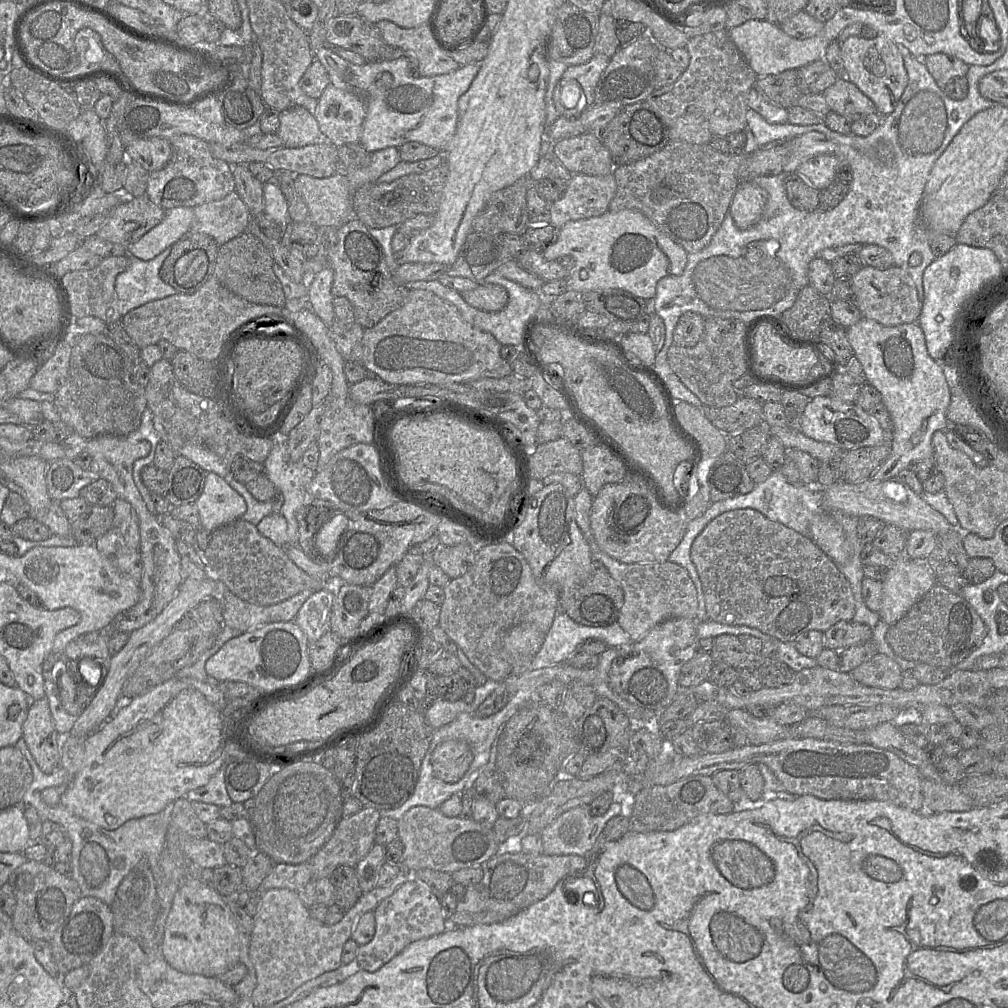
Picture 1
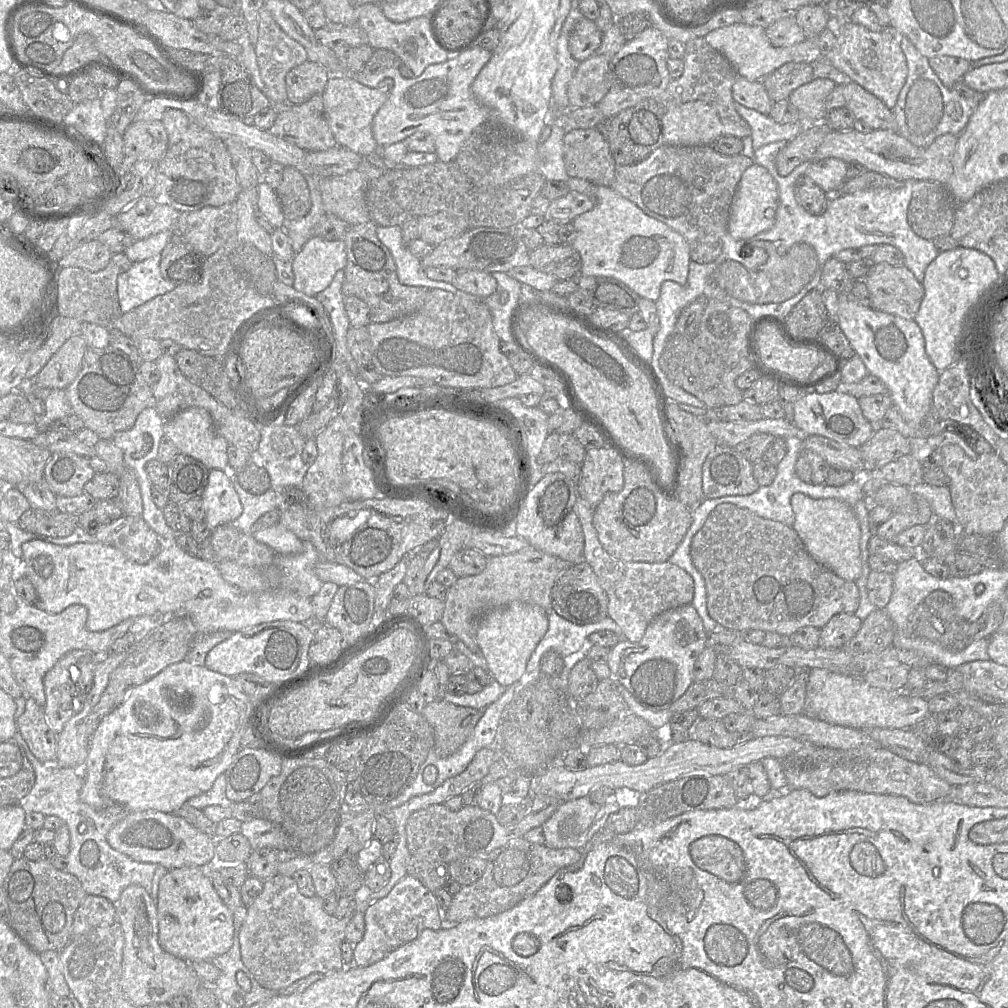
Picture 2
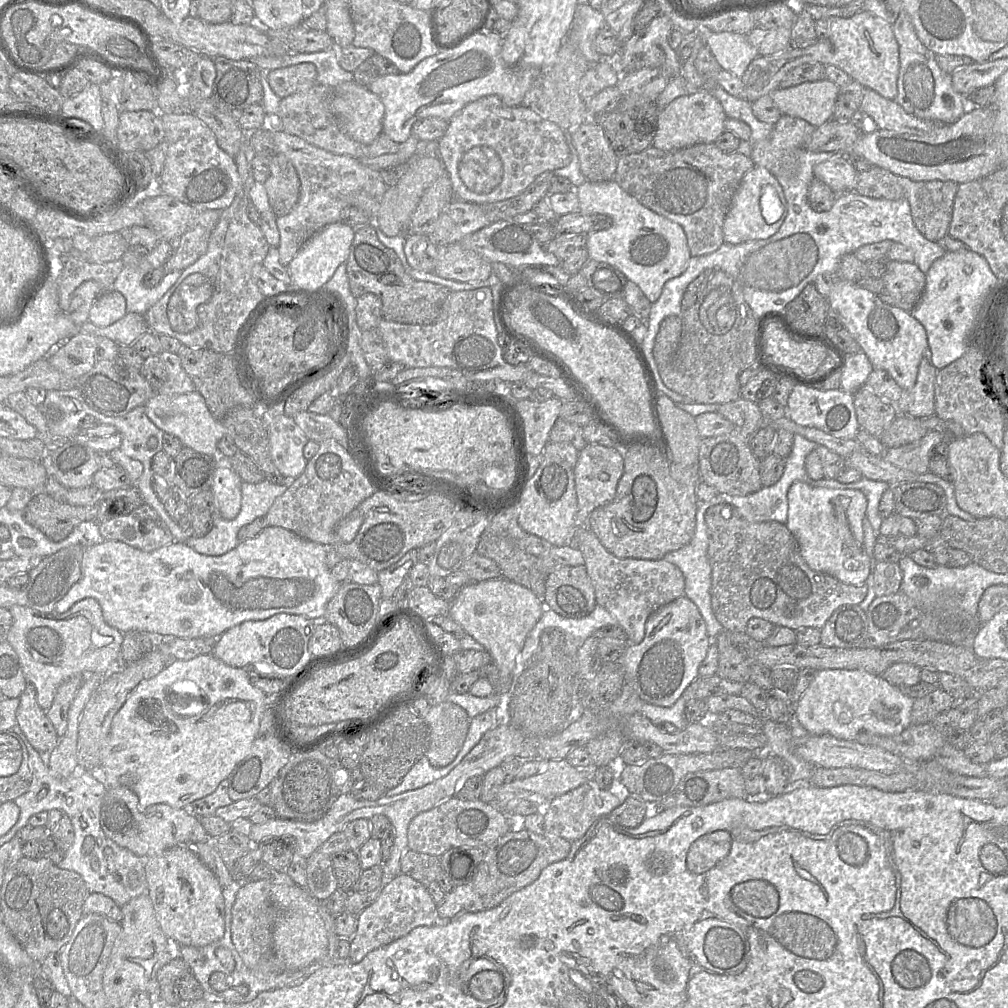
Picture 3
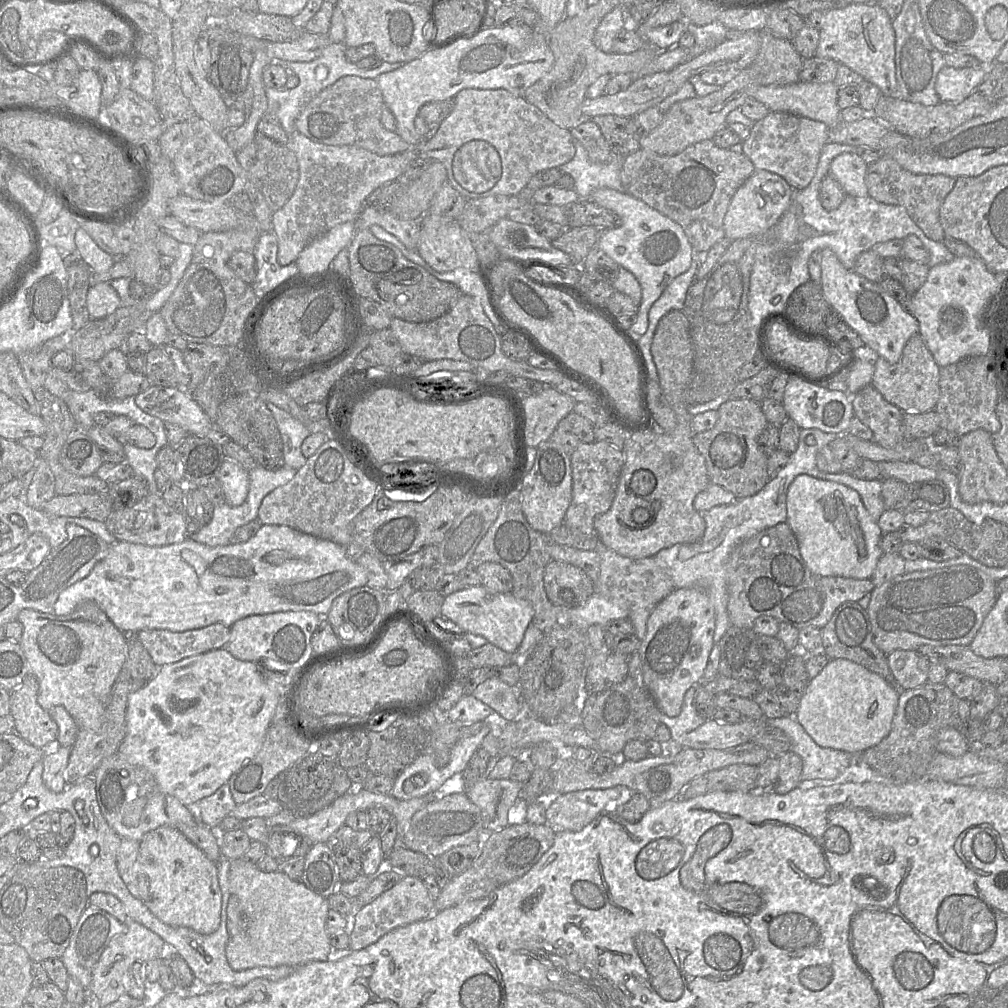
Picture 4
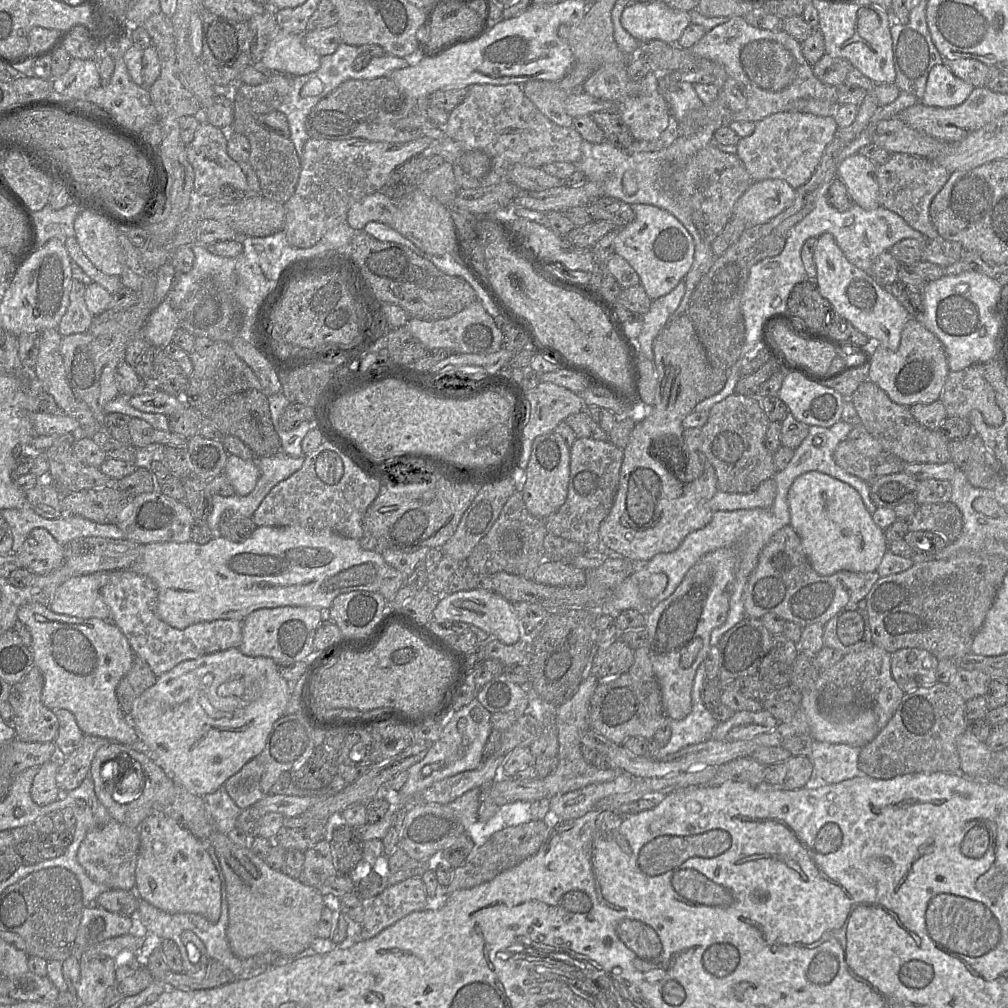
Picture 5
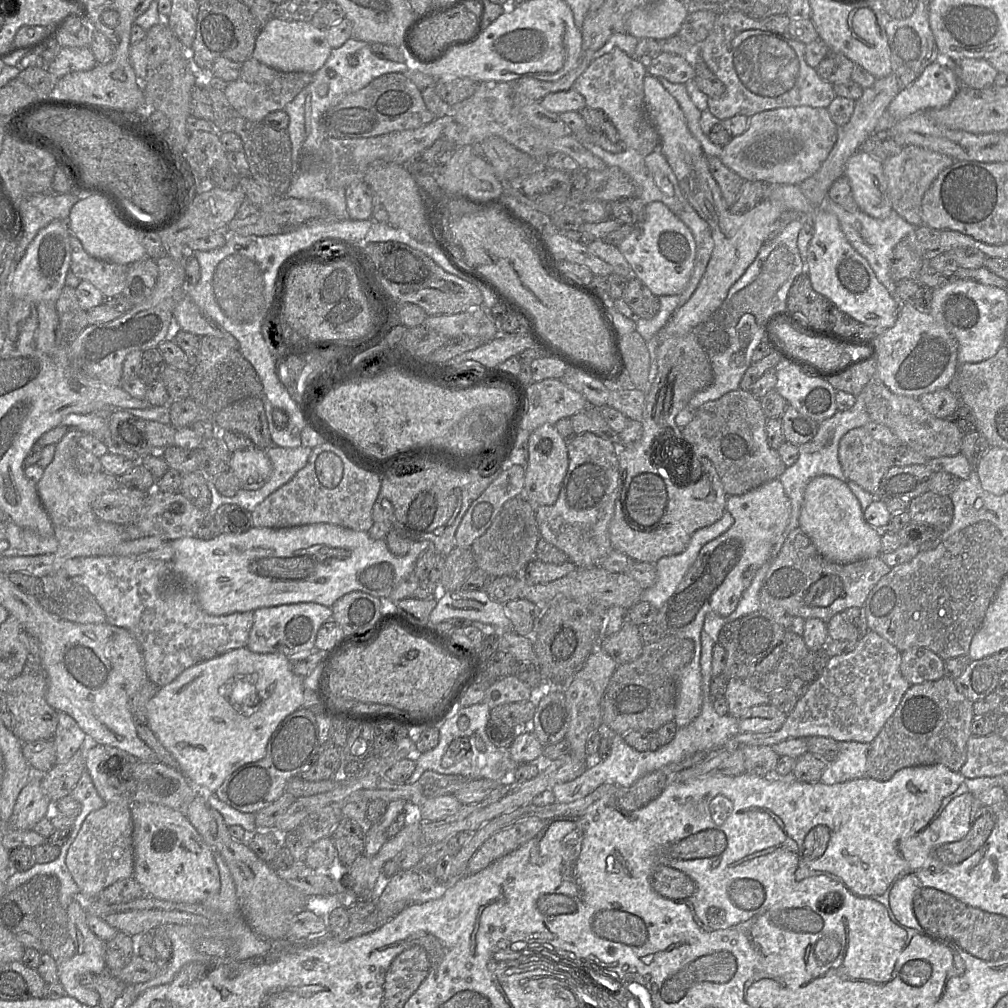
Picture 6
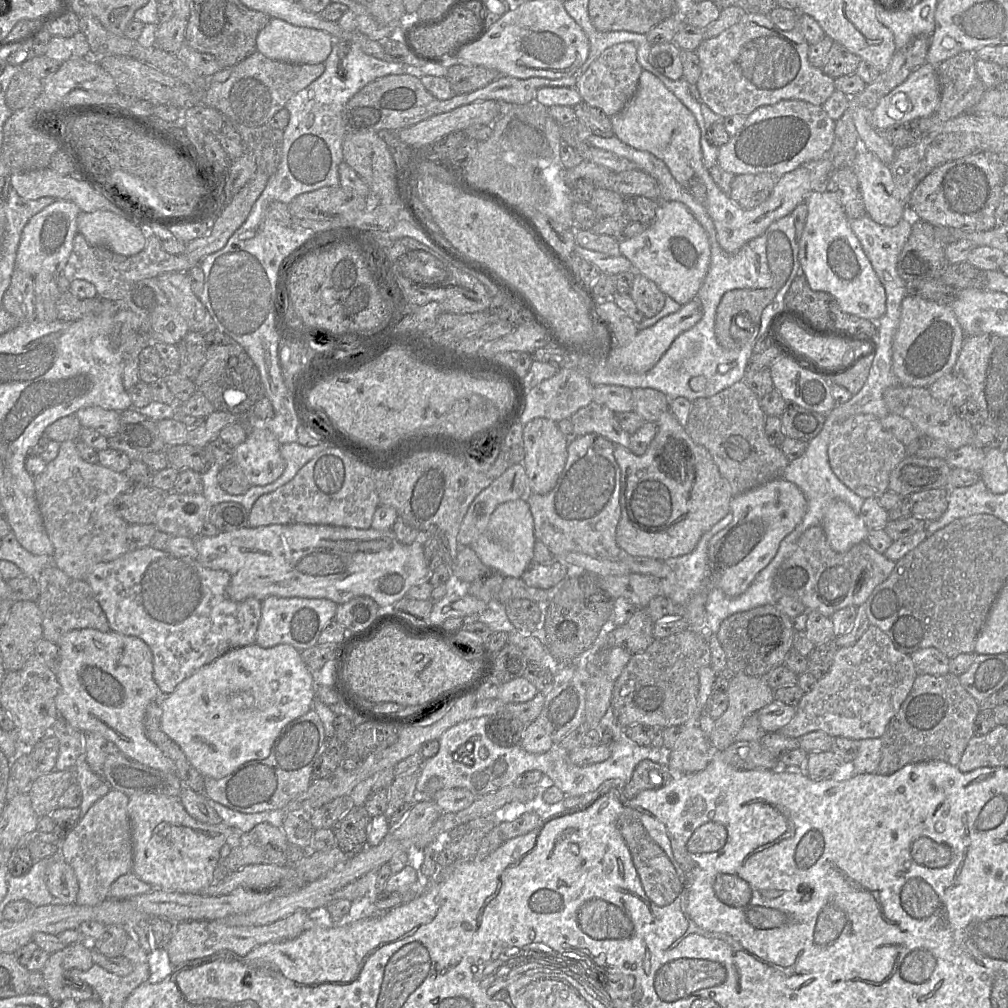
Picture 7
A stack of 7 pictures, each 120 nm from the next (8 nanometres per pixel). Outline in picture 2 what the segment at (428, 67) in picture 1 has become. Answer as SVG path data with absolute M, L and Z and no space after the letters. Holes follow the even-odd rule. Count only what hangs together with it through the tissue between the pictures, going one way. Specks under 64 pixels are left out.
M368 3L356 9L357 24L366 33L368 45L373 50L387 49L394 52L412 71L414 77L420 76L429 65L445 62L450 57L450 54L443 50L433 39L426 16L398 23L390 21L384 15L381 4Z

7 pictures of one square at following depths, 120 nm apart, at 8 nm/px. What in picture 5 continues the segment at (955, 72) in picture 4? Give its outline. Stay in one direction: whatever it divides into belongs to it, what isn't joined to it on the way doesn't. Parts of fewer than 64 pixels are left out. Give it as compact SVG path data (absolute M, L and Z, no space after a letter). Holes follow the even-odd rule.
M937 64L929 72L923 97L919 100L926 106L941 108L962 104L974 86L955 76L944 64Z

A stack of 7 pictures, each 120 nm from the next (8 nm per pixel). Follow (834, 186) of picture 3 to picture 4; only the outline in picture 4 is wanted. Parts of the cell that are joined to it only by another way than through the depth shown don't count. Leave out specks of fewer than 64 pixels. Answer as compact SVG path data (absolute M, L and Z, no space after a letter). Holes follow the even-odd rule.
M846 152L832 160L829 174L840 184L846 195L866 197L869 196L865 183L867 167L854 152Z

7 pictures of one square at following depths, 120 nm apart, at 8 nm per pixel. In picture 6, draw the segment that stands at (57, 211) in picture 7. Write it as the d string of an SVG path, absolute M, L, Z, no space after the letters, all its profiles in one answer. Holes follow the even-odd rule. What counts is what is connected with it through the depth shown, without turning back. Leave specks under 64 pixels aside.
M54 220L40 229L17 264L11 283L13 299L22 299L34 303L42 301L56 303L70 270L71 249L70 229L65 221Z

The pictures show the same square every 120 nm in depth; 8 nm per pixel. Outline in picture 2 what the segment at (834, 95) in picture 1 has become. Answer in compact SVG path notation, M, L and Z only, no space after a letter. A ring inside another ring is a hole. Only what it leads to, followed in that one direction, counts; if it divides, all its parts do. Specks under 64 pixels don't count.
M850 81L844 85L846 106L855 119L867 123L873 130L889 130L897 133L897 122L893 111L879 98L859 84Z

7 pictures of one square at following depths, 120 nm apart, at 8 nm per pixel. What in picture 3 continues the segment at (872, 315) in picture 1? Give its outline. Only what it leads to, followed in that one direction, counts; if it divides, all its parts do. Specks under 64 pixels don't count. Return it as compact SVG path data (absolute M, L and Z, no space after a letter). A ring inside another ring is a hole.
M889 261L882 280L884 291L877 296L906 312L919 303L926 284L925 274L914 262Z

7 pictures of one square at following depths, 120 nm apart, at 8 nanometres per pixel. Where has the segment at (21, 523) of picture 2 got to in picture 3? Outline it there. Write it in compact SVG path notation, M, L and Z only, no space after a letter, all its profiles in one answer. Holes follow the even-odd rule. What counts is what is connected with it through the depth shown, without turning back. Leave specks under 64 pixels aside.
M46 492L34 494L23 511L25 520L49 539L59 542L67 538L81 522L96 521L98 504L73 506L56 501Z

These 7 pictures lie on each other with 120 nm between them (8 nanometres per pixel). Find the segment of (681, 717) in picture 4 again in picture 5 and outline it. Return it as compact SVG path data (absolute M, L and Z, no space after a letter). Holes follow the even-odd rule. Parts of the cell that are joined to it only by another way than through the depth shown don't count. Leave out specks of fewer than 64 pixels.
M702 662L698 667L694 678L691 694L691 712L682 720L673 720L672 718L668 718L668 722L671 727L670 740L651 757L661 759L686 746L702 743L710 739L713 730L718 725L718 721L703 703L702 692L705 684L706 669L705 662Z

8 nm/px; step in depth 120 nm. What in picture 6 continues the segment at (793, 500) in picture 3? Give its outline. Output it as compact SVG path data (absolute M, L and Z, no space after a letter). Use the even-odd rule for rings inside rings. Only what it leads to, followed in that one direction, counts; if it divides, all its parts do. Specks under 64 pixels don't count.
M830 475L817 476L808 483L805 489L799 516L799 528L808 536L819 553L829 561L848 564L878 557L882 554L882 531L870 526L864 519L863 512L859 500L847 484Z

